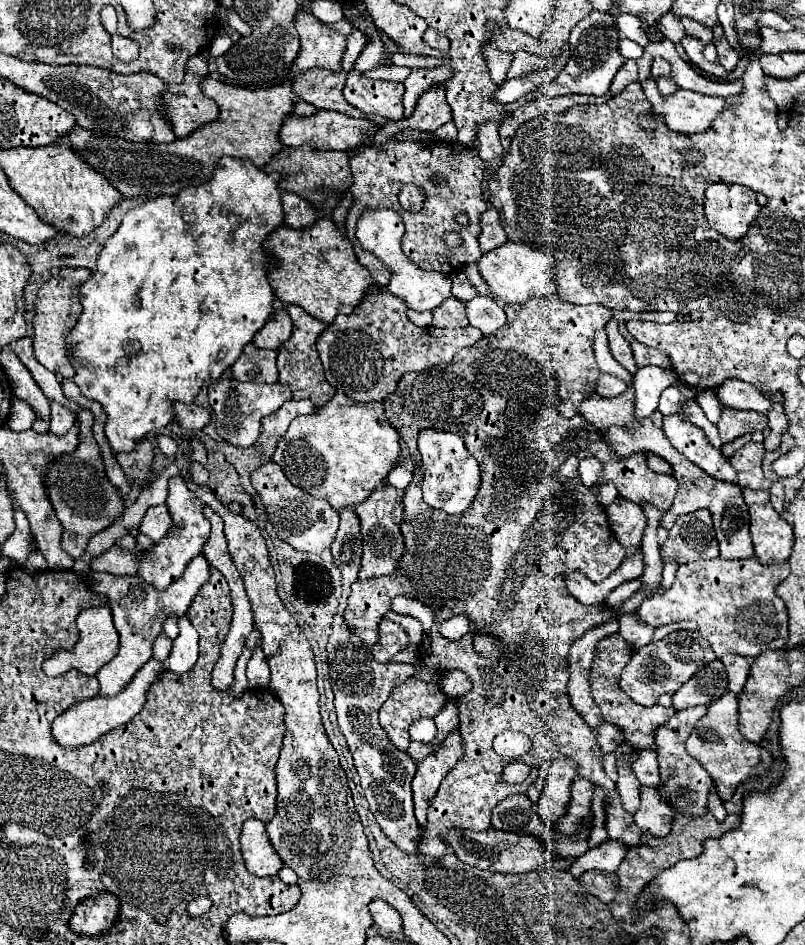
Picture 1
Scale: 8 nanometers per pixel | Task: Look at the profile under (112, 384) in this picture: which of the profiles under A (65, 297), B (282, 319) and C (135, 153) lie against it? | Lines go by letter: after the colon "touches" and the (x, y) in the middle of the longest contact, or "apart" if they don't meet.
A: touches (72, 328)
B: touches (267, 320)
C: touches (212, 176)

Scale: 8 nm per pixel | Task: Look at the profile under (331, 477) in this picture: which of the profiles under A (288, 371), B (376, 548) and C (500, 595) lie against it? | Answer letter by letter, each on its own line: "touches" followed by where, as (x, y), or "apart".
A: touches (326, 402)
B: touches (369, 494)
C: touches (389, 422)

